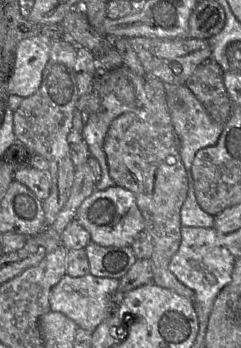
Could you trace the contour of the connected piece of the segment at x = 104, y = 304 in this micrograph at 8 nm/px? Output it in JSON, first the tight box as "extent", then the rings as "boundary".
{"extent":[50,274,119,332],"boundary":[[[87,274],[80,277],[64,275],[51,289],[50,310],[63,313],[73,320],[78,328],[92,332],[105,318],[112,305],[112,295],[119,286],[115,278],[97,277]]]}

